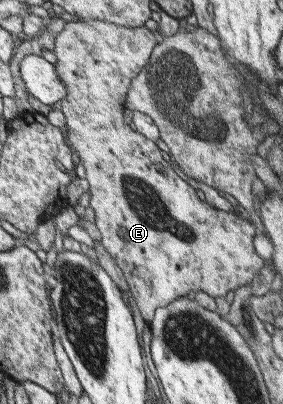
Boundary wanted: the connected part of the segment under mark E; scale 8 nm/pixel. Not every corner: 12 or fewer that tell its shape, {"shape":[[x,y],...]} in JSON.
{"shape":[[66,21],[61,112],[100,242],[143,324],[262,268],[122,121],[156,41]]}

